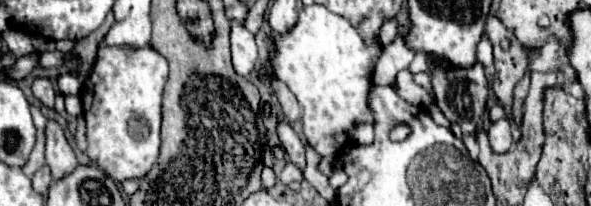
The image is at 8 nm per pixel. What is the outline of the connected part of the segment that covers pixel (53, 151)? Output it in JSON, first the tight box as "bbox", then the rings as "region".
{"bbox":[46,120,78,180],"region":[[[48,120],[46,124],[46,164],[50,166],[54,180],[64,178],[78,166],[78,160],[68,146],[62,128],[54,120]]]}

